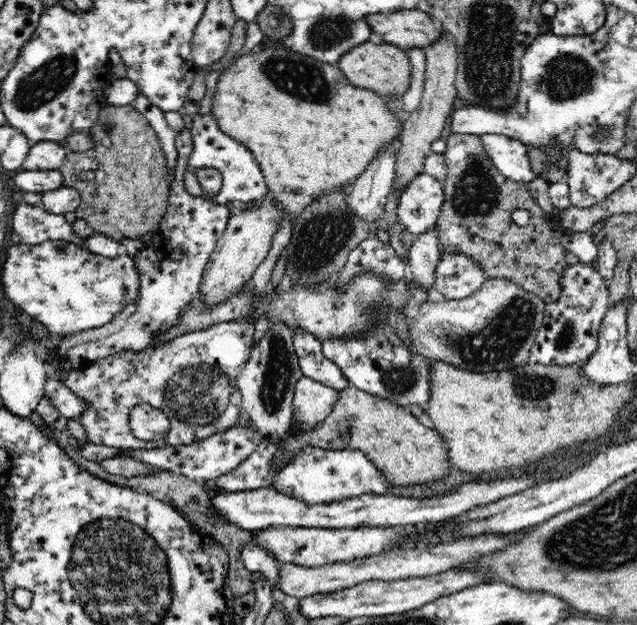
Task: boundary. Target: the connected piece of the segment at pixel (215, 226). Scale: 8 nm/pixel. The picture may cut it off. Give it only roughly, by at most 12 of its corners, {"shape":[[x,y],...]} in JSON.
{"shape":[[177,134],[166,216],[133,256],[140,306],[110,338],[70,348],[68,372],[150,349],[199,296],[231,212],[216,169],[185,187]]}

